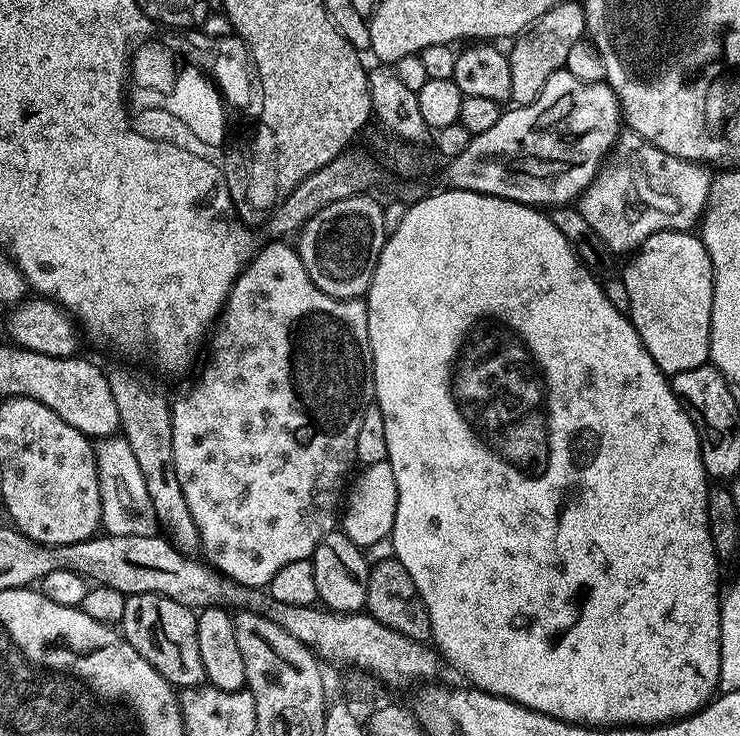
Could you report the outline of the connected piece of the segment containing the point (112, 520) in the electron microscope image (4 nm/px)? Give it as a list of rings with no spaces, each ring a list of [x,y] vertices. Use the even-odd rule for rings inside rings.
[[[115,435],[104,438],[95,445],[98,462],[98,480],[102,494],[100,522],[103,531],[110,536],[155,536],[158,532],[154,505],[142,478],[142,469],[134,458],[134,450],[123,437]]]

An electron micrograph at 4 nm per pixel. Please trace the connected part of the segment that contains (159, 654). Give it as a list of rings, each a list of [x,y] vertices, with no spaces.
[[[153,592],[129,596],[118,628],[124,640],[177,689],[195,688],[204,680],[202,654],[198,654],[196,612],[182,606],[182,602]]]

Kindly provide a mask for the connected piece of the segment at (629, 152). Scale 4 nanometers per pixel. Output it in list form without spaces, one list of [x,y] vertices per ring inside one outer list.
[[[631,130],[621,135],[619,152],[620,161],[609,172],[607,169],[597,176],[578,201],[582,218],[594,226],[598,238],[613,254],[631,253],[662,230],[687,232],[701,223],[714,179],[705,165],[674,158],[658,150],[658,146],[646,144]]]

